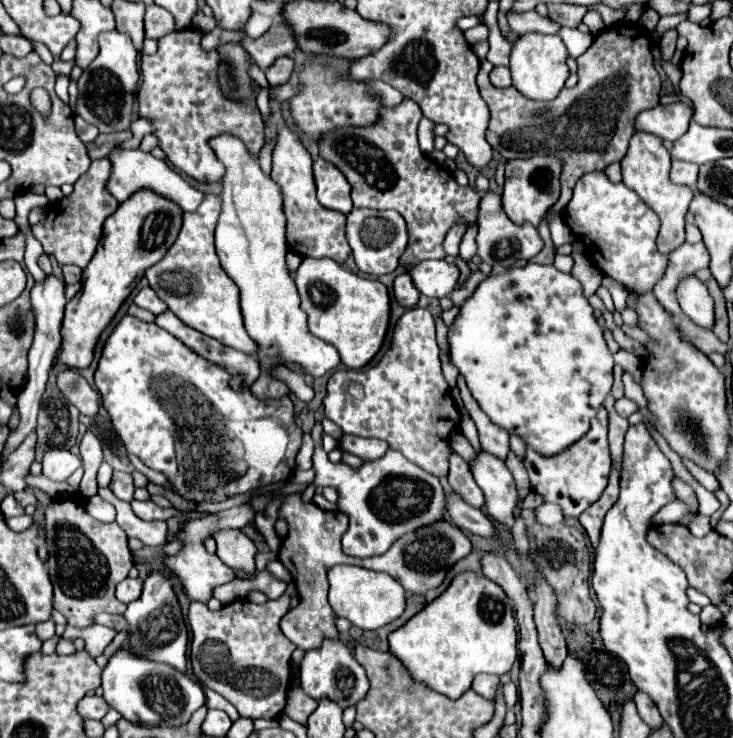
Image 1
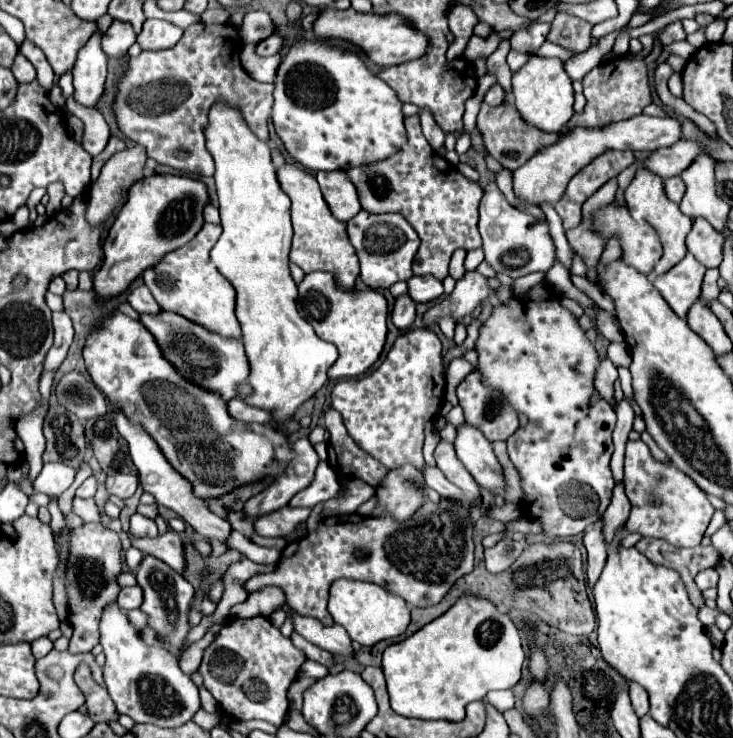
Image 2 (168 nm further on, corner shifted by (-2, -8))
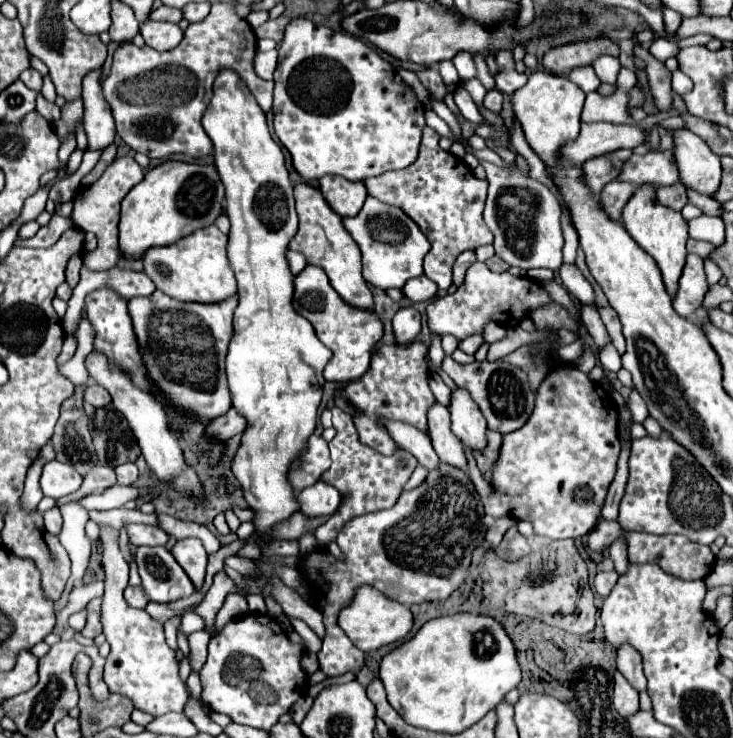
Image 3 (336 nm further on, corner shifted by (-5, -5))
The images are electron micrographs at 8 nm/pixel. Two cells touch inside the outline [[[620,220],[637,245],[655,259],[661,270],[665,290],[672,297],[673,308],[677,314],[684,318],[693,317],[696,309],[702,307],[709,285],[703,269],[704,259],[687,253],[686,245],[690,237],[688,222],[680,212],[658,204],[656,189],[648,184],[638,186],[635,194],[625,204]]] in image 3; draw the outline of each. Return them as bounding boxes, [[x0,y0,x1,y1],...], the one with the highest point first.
[[620,184,690,298],[672,254,709,317]]

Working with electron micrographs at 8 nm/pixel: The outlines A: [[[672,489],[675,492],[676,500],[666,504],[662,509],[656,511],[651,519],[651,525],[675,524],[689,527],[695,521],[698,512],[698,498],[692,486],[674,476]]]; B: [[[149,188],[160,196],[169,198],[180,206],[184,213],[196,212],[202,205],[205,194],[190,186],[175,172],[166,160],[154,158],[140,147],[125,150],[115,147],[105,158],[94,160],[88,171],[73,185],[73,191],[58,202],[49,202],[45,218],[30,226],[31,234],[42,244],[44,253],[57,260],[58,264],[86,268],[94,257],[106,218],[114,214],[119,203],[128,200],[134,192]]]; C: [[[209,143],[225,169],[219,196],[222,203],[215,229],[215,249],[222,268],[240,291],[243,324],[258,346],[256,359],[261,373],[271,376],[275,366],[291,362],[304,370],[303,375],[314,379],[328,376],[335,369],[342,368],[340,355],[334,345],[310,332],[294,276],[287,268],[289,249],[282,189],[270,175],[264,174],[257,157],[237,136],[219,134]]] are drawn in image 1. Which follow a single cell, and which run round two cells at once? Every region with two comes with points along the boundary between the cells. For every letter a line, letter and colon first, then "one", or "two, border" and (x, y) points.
A: two, border (676, 499), (683, 501), (690, 508), (676, 522)
B: two, border (107, 156), (111, 163), (111, 173), (107, 179), (106, 189), (118, 203)
C: one

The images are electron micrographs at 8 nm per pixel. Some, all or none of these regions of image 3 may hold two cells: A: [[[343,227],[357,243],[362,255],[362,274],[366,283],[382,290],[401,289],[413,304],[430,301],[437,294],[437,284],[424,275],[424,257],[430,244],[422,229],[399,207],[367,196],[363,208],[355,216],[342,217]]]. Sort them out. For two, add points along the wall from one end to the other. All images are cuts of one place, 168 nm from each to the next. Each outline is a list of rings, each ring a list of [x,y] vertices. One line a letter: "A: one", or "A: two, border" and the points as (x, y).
A: two, border (423, 274), (411, 277), (401, 288)

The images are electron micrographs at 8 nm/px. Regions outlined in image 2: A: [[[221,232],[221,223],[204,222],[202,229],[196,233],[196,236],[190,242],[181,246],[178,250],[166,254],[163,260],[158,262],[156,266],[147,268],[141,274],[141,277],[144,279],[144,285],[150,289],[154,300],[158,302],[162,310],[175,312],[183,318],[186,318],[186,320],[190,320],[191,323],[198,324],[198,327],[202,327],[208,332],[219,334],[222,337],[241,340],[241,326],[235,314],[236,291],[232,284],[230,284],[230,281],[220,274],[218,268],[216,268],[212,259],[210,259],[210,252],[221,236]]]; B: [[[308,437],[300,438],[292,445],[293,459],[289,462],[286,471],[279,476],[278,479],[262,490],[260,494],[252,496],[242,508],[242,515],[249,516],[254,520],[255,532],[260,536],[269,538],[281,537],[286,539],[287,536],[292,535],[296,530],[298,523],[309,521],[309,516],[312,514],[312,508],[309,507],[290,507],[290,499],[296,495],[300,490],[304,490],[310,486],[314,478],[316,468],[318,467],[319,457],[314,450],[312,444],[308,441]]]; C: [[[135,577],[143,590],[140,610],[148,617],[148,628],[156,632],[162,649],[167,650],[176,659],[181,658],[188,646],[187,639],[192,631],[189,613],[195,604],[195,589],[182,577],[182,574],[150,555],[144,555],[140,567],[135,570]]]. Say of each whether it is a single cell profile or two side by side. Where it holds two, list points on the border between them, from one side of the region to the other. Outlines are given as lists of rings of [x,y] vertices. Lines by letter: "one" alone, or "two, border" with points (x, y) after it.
A: one
B: two, border (288, 505), (284, 505), (270, 511), (265, 516), (255, 519)
C: one

